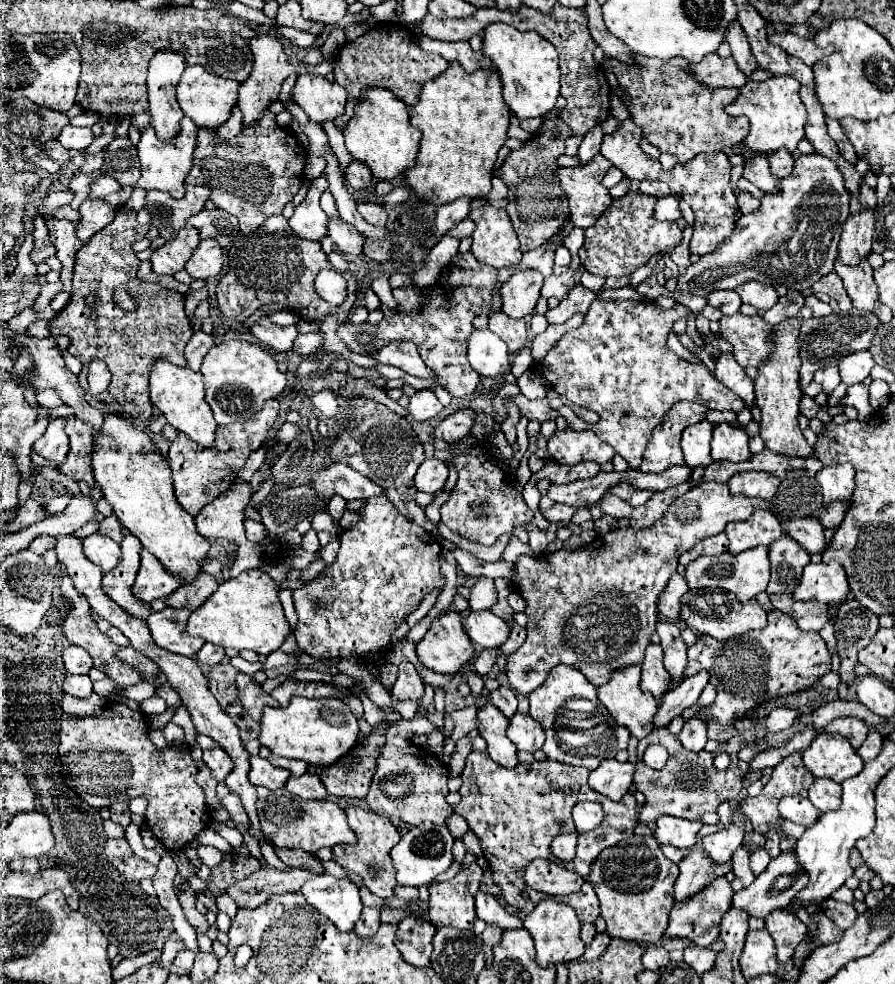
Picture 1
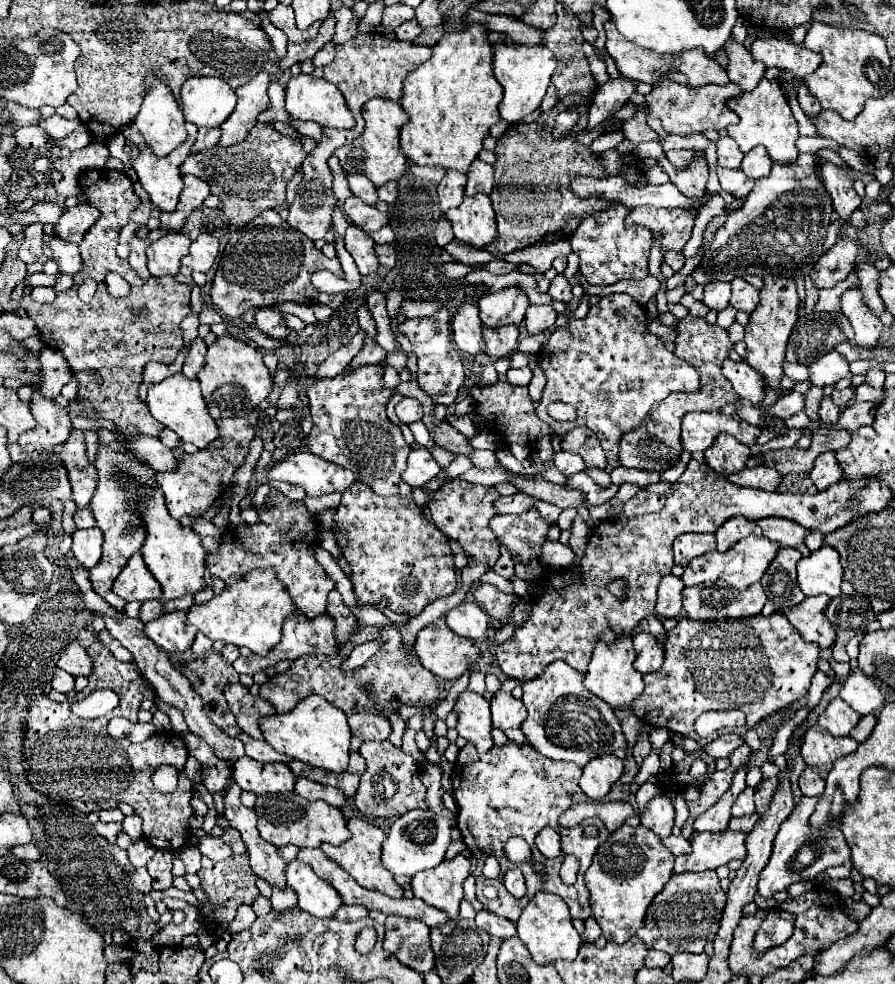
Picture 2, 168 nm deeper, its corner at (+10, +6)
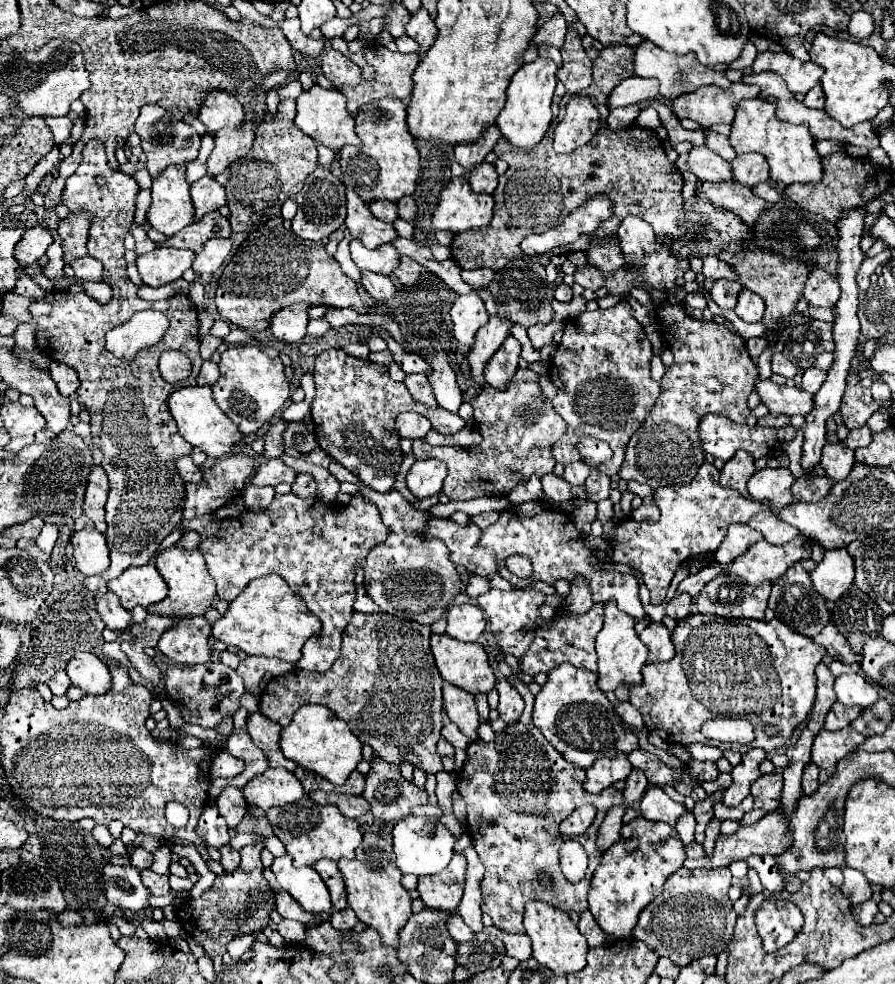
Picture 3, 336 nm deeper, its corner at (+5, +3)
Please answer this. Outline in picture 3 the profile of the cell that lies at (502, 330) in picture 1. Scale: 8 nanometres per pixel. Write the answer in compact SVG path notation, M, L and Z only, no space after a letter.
M509 335L485 365L487 385L491 385L495 389L503 389L507 385L507 381L511 381L511 377L517 371L519 353L521 353L519 341Z

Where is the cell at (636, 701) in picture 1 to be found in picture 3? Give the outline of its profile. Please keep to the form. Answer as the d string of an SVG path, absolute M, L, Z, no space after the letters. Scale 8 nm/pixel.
M607 601L605 603L605 623L603 629L597 635L597 655L599 655L599 679L597 679L597 687L603 693L615 691L617 687L637 687L643 683L643 675L641 675L641 667L647 663L647 655L649 649L639 641L637 633L633 631L635 619L627 617L627 613L619 611L615 601Z

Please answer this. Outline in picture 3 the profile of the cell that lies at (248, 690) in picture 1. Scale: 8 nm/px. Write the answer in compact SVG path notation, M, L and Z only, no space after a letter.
M251 713L247 717L247 731L251 735L251 739L255 741L255 745L259 749L263 749L263 753L269 757L269 765L271 767L285 767L291 773L297 769L295 761L289 761L283 757L281 749L279 749L279 733L281 733L281 725L263 717L263 713Z

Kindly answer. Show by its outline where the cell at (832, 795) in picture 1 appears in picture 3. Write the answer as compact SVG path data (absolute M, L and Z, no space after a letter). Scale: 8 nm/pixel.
M809 763L803 771L803 793L805 795L811 795L815 793L815 789L819 787L819 781L817 781L817 775L819 775L819 767L815 763Z

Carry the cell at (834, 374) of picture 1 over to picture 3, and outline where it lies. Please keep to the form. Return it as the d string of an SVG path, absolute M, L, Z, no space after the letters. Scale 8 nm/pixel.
M777 351L777 353L773 355L773 359L771 359L771 369L773 369L773 373L779 373L779 375L783 375L783 377L787 377L787 379L795 379L795 375L797 375L797 371L799 371L799 367L797 367L795 363L791 363L789 359L785 359L785 355L783 355L781 351Z

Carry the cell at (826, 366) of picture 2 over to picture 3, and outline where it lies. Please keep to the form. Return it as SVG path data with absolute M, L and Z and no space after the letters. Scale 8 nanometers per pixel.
M809 367L809 369L805 369L805 373L803 373L801 385L803 385L803 389L805 389L807 393L815 395L815 393L819 391L819 387L823 385L825 377L827 377L827 371L817 369L817 367Z

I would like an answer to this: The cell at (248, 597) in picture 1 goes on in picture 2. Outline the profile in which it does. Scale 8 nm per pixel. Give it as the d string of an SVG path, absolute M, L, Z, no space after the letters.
M252 570L240 582L224 588L222 594L214 596L208 604L192 606L188 610L188 624L196 626L210 640L222 640L234 646L246 646L258 656L266 656L282 638L284 620L296 610L290 594L284 590L274 570Z

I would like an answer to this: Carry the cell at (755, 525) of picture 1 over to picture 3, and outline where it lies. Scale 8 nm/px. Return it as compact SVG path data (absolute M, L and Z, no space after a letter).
M733 523L733 525L729 525L727 537L719 545L719 549L715 551L715 561L719 561L719 563L733 561L735 557L745 553L753 543L757 543L761 539L763 539L763 535L755 529L751 529L749 525Z

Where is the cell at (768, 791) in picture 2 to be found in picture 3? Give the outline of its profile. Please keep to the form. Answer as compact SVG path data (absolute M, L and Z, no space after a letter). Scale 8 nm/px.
M771 773L771 775L763 775L755 781L755 785L751 787L751 795L755 799L755 807L751 813L747 813L747 817L741 819L743 825L751 825L755 821L759 821L761 817L773 813L779 807L779 793L783 787L783 779L779 777L779 773Z

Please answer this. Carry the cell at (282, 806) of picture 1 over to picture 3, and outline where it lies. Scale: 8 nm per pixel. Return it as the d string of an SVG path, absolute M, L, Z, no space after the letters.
M305 801L305 805L301 805L301 803L289 803L289 805L283 805L283 807L267 809L265 817L271 823L273 833L283 841L287 853L293 857L293 863L299 865L299 867L301 865L313 865L315 861L319 861L323 857L333 859L333 861L339 861L343 857L351 859L351 857L355 857L355 849L361 845L359 823L355 819L345 817L335 805L317 805L317 803L311 803L311 801Z

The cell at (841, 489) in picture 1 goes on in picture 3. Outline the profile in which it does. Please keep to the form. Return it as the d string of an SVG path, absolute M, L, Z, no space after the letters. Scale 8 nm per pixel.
M841 443L825 445L819 465L825 469L827 479L831 479L833 483L839 483L847 477L847 473L851 473L853 451L847 449L845 445L841 445Z

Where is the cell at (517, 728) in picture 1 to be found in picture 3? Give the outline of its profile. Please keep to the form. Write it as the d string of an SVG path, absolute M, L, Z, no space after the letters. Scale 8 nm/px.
M507 679L497 681L495 687L499 691L499 715L507 725L513 725L523 713L523 697Z

